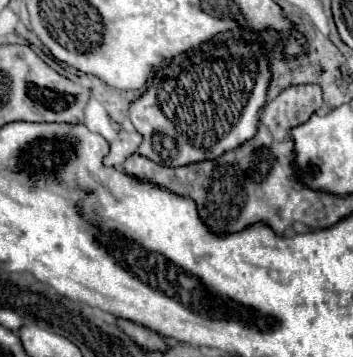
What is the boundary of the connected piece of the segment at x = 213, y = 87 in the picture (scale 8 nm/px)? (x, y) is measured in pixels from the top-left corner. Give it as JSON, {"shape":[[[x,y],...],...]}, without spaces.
{"shape":[[[224,43],[220,47],[204,45],[194,51],[188,51],[184,59],[180,57],[168,69],[158,71],[148,91],[130,105],[130,121],[144,137],[144,143],[140,145],[138,153],[166,167],[182,167],[206,159],[218,159],[226,151],[240,147],[256,135],[258,113],[264,105],[268,83],[268,57],[260,49],[260,45]]]}

